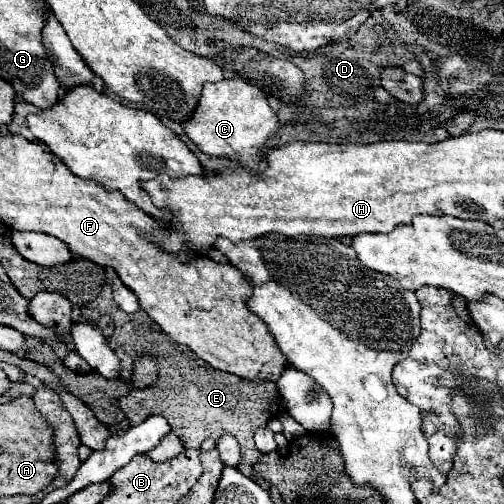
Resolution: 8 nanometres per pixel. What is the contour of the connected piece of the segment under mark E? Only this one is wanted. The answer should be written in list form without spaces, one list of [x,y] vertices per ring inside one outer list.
[[[104,286],[99,294],[100,300],[81,307],[81,315],[87,321],[97,321],[103,313],[111,315],[115,323],[115,333],[107,339],[111,349],[121,359],[121,379],[129,383],[133,369],[137,365],[155,365],[157,369],[157,381],[151,385],[151,389],[137,389],[133,387],[127,395],[119,399],[119,407],[129,419],[129,427],[135,427],[143,423],[151,415],[161,415],[169,421],[173,433],[181,439],[185,437],[185,447],[201,447],[203,439],[219,439],[221,435],[229,433],[233,435],[241,445],[241,457],[243,463],[239,463],[239,471],[247,477],[253,475],[253,465],[261,461],[261,453],[255,449],[253,435],[255,429],[265,427],[271,417],[277,415],[277,387],[269,381],[247,381],[241,377],[235,377],[231,373],[217,371],[209,367],[205,361],[195,357],[185,345],[175,343],[169,335],[165,335],[159,325],[151,321],[151,317],[139,309],[137,313],[125,313],[117,307],[112,298],[112,287]]]

